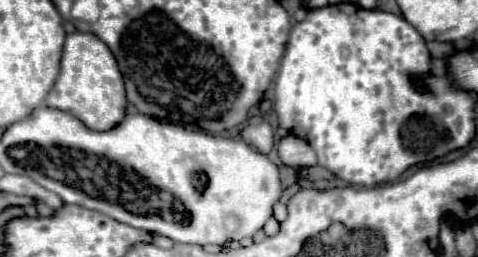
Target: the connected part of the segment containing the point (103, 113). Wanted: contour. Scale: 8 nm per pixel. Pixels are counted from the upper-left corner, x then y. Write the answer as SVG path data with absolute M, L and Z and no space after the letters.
M70 33L64 43L60 75L44 103L48 107L76 115L86 127L94 131L106 131L118 125L124 117L124 107L128 101L122 73L108 45L104 45L104 41L100 41L94 33Z

